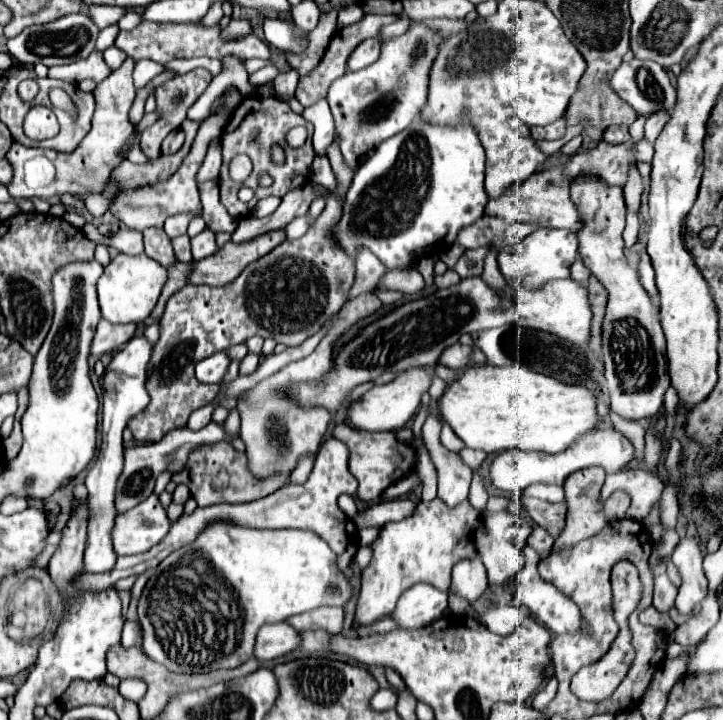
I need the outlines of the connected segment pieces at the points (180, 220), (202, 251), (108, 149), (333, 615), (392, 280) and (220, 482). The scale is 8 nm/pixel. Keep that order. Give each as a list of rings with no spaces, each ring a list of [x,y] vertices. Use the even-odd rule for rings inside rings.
[[[172,215],[172,217],[168,217],[166,223],[164,223],[166,235],[168,235],[170,239],[174,239],[174,237],[186,233],[186,227],[188,227],[190,219],[192,219],[192,215]]]
[[[208,227],[198,233],[196,237],[192,237],[192,255],[196,261],[200,261],[200,257],[208,257],[214,255],[218,251],[216,241],[214,241],[214,231],[210,231]]]
[[[126,59],[120,69],[112,71],[98,87],[94,89],[96,97],[96,111],[92,117],[92,129],[82,139],[76,151],[72,153],[58,153],[54,149],[40,149],[40,147],[24,147],[14,143],[6,155],[6,159],[14,167],[14,179],[8,185],[8,193],[12,199],[52,199],[62,193],[100,193],[108,185],[110,171],[118,167],[124,159],[120,149],[124,141],[134,133],[134,125],[128,121],[128,111],[136,97],[136,89],[132,83],[132,59]]]
[[[318,607],[316,611],[292,615],[286,619],[292,627],[298,631],[304,629],[324,629],[328,633],[340,633],[342,631],[342,607]]]
[[[404,269],[404,271],[388,271],[382,279],[380,285],[390,291],[402,291],[402,293],[418,293],[424,289],[424,279],[418,273],[418,269]]]
[[[214,443],[214,447],[198,447],[198,451],[190,453],[186,467],[172,477],[176,483],[184,483],[190,487],[192,497],[200,507],[216,505],[216,503],[248,503],[260,497],[266,497],[280,489],[288,477],[274,475],[270,479],[256,479],[246,465],[246,455],[236,451],[230,443]]]

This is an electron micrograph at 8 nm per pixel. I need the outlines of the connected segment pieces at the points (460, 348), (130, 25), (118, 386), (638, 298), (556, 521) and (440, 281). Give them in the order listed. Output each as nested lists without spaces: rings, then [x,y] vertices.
[[[454,343],[454,347],[448,347],[446,351],[442,351],[438,363],[442,363],[444,367],[450,367],[450,369],[464,369],[470,363],[468,355],[470,355],[470,347],[462,345],[462,343]]]
[[[126,13],[126,15],[118,21],[118,27],[120,27],[122,31],[132,31],[134,27],[138,27],[138,23],[140,23],[140,15],[136,15],[136,13]]]
[[[134,337],[130,343],[126,343],[120,351],[112,355],[112,361],[106,367],[106,373],[102,375],[102,449],[98,455],[98,461],[86,475],[86,487],[90,495],[90,509],[92,509],[92,519],[90,519],[90,529],[88,529],[88,541],[84,549],[84,569],[88,573],[106,573],[114,567],[116,563],[116,553],[112,549],[110,541],[110,531],[114,525],[114,493],[116,493],[116,481],[122,471],[122,431],[128,423],[130,417],[146,409],[150,403],[150,397],[146,395],[146,367],[152,355],[152,345],[144,337]]]
[[[594,177],[580,179],[572,185],[572,203],[582,211],[586,227],[578,231],[578,253],[594,277],[608,289],[608,309],[604,317],[602,359],[606,365],[606,379],[610,389],[610,413],[638,421],[658,415],[664,393],[670,387],[666,341],[658,321],[658,307],[650,301],[640,285],[636,269],[628,267],[624,257],[624,215],[626,205],[622,187],[610,187]]]
[[[524,497],[522,501],[524,513],[542,529],[546,529],[554,539],[564,529],[564,517],[566,517],[566,503],[548,503],[534,497]]]
[[[446,271],[436,277],[436,287],[452,287],[454,283],[460,283],[460,275],[456,271]]]

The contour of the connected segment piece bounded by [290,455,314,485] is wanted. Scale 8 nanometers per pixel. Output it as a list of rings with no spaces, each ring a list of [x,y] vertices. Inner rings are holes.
[[[314,455],[302,457],[302,459],[300,459],[300,463],[298,463],[298,467],[294,469],[294,473],[290,475],[290,483],[294,483],[294,485],[304,483],[304,481],[306,481],[306,477],[310,475],[310,471],[312,471],[312,465],[314,465]]]

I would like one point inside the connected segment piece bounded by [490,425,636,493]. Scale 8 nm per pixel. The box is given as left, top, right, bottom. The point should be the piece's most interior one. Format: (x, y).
(512, 471)

